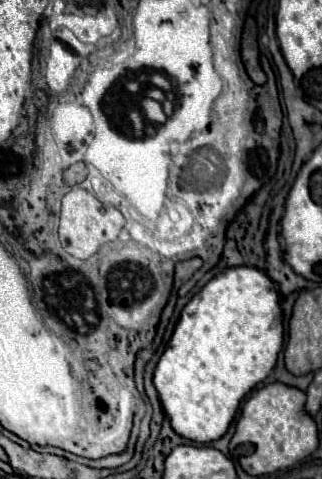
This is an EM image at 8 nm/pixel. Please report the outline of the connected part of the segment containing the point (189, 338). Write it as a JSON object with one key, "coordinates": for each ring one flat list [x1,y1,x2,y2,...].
{"coordinates":[[235,266,209,280,183,308,153,384,171,426,193,442,221,438,248,394,275,368,283,348,277,284,259,268]]}

